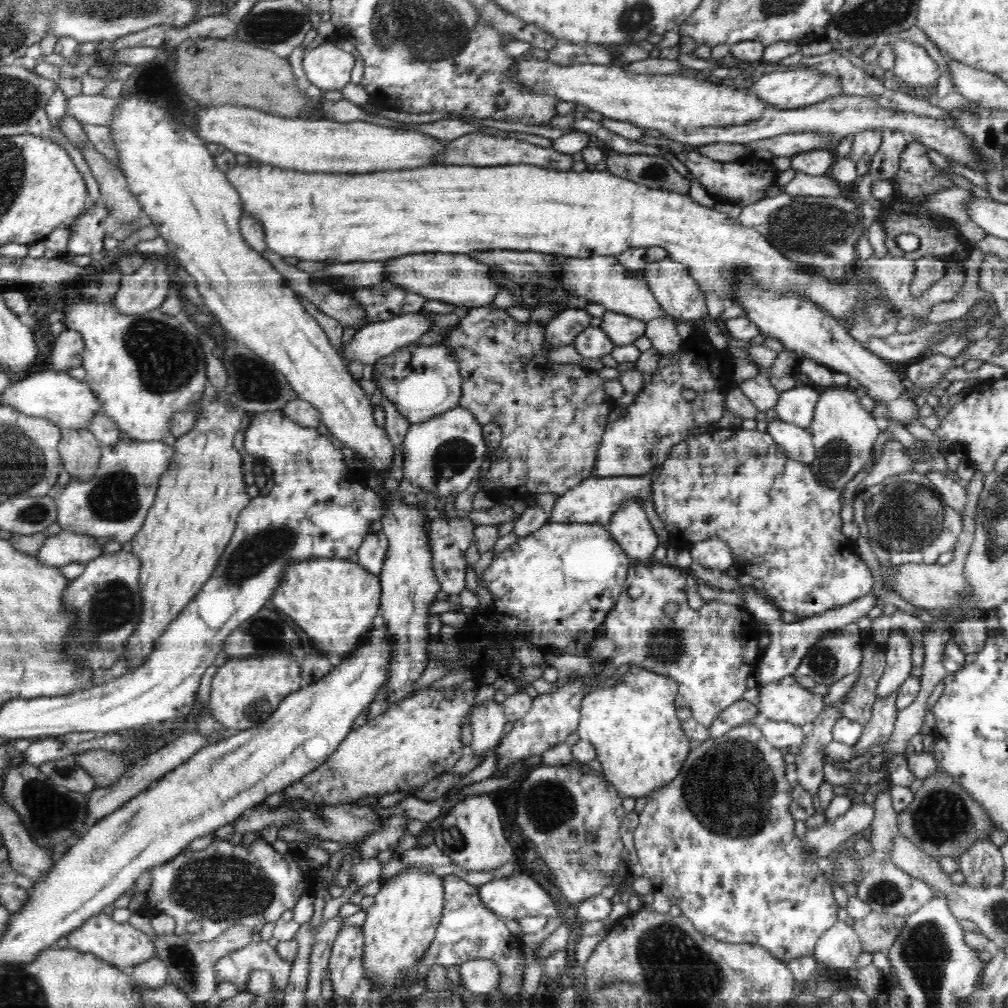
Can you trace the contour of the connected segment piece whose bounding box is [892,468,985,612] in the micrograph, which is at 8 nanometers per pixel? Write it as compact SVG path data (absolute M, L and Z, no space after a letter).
M975 468L976 472L972 478L967 490L967 506L963 516L963 531L959 536L954 560L946 566L940 564L913 564L907 563L899 565L895 568L895 578L892 581L892 588L904 599L906 602L912 603L920 609L927 609L930 612L936 611L940 608L958 608L958 606L970 606L970 585L966 581L964 570L966 565L966 558L972 546L972 540L975 533L975 514L977 512L977 505L980 494L983 492L984 475L980 469Z

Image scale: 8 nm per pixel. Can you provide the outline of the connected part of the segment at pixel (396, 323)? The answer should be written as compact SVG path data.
M418 311L405 315L398 315L387 321L370 323L363 326L350 340L350 344L342 346L343 355L349 361L358 361L364 365L375 364L380 358L396 352L399 348L407 344L416 342L418 338L424 336L428 330L433 328L432 321L428 315L424 315Z

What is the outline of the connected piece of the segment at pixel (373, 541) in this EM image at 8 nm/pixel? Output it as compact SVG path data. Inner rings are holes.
M383 531L368 533L358 548L355 560L367 572L378 576L384 566L389 542Z

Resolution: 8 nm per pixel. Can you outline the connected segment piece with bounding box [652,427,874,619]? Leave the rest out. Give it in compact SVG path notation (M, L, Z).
M739 427L722 429L713 433L706 431L698 436L690 436L680 444L676 444L671 449L668 459L655 472L652 500L654 509L656 509L659 518L664 522L670 536L678 538L679 533L679 536L682 536L682 540L687 543L686 546L688 547L711 538L720 538L726 541L730 549L732 549L735 568L741 573L749 574L754 579L762 581L765 586L763 594L782 611L792 612L792 614L799 616L800 619L804 619L850 604L857 598L868 594L872 590L872 586L874 586L874 578L870 568L854 553L854 545L842 533L843 522L840 519L842 492L820 485L816 481L816 476L812 473L809 464L792 461L786 457L783 448L776 444L767 433L758 432L756 429L743 430Z

